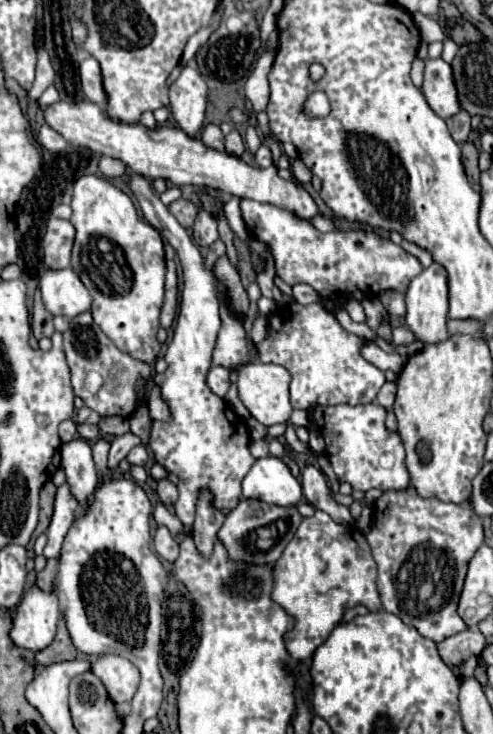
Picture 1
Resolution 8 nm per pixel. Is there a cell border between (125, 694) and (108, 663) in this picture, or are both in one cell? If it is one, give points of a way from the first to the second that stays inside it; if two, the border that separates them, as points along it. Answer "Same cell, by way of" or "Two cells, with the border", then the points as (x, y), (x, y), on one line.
Same cell, by way of (120, 684)

